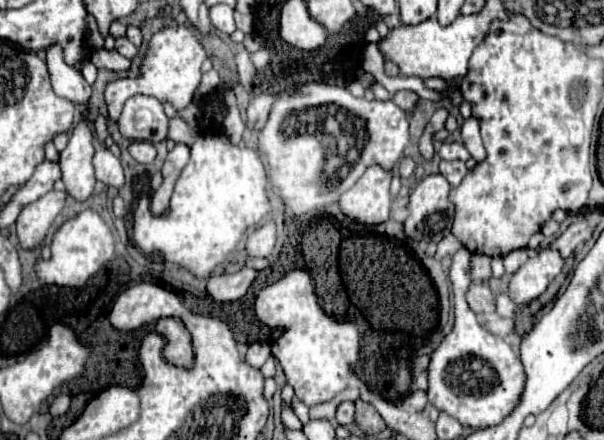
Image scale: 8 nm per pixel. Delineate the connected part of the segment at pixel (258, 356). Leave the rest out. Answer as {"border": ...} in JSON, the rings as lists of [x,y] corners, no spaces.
{"border":[[[251,344],[249,350],[247,350],[247,356],[245,356],[245,362],[253,368],[261,368],[263,362],[271,356],[271,348],[269,344]]]}

